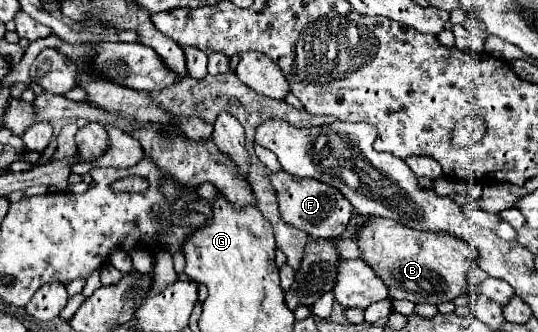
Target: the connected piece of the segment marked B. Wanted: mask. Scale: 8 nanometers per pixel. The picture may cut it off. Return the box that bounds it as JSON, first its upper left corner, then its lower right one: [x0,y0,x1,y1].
[358,217,476,305]

